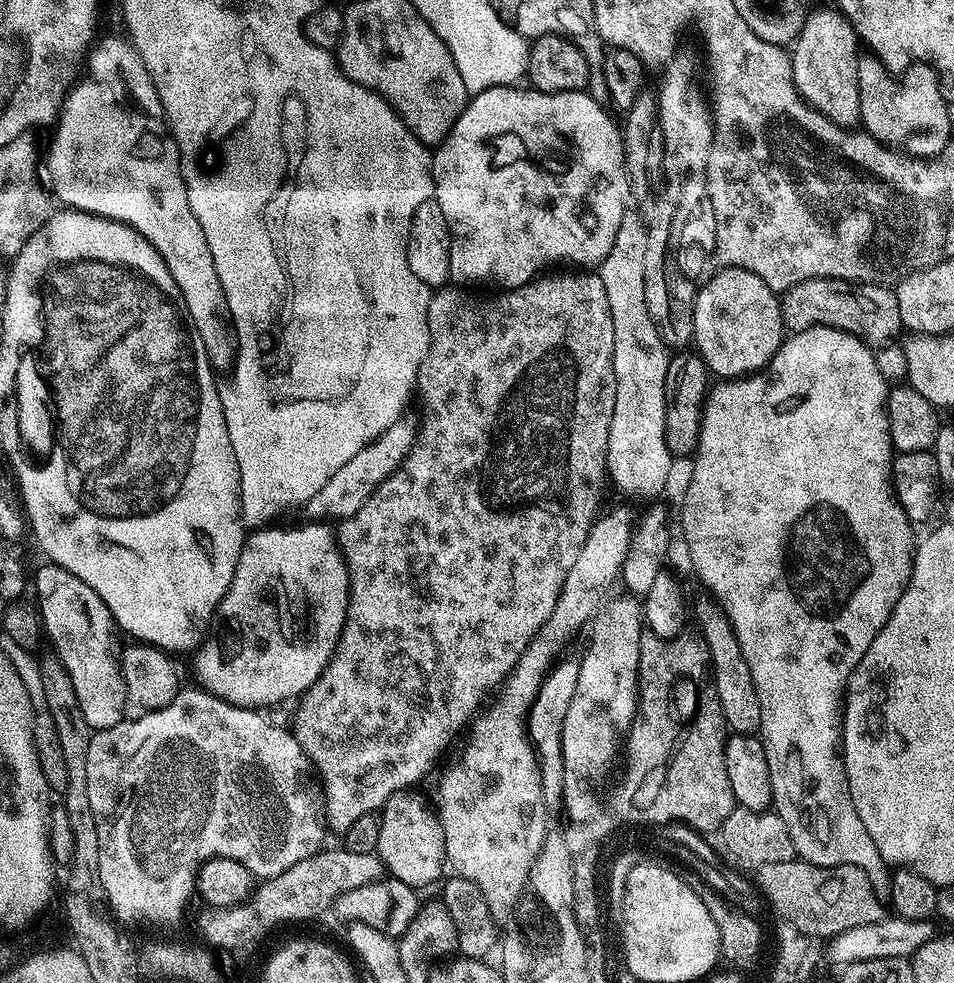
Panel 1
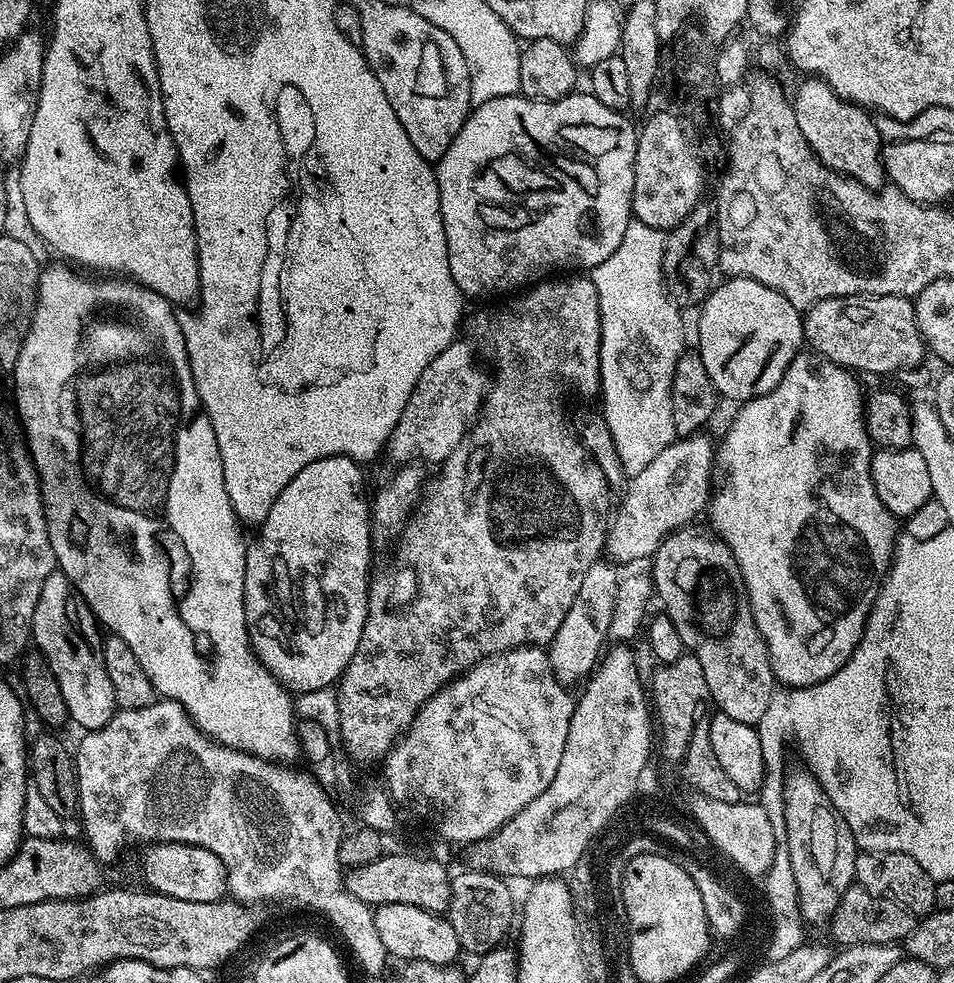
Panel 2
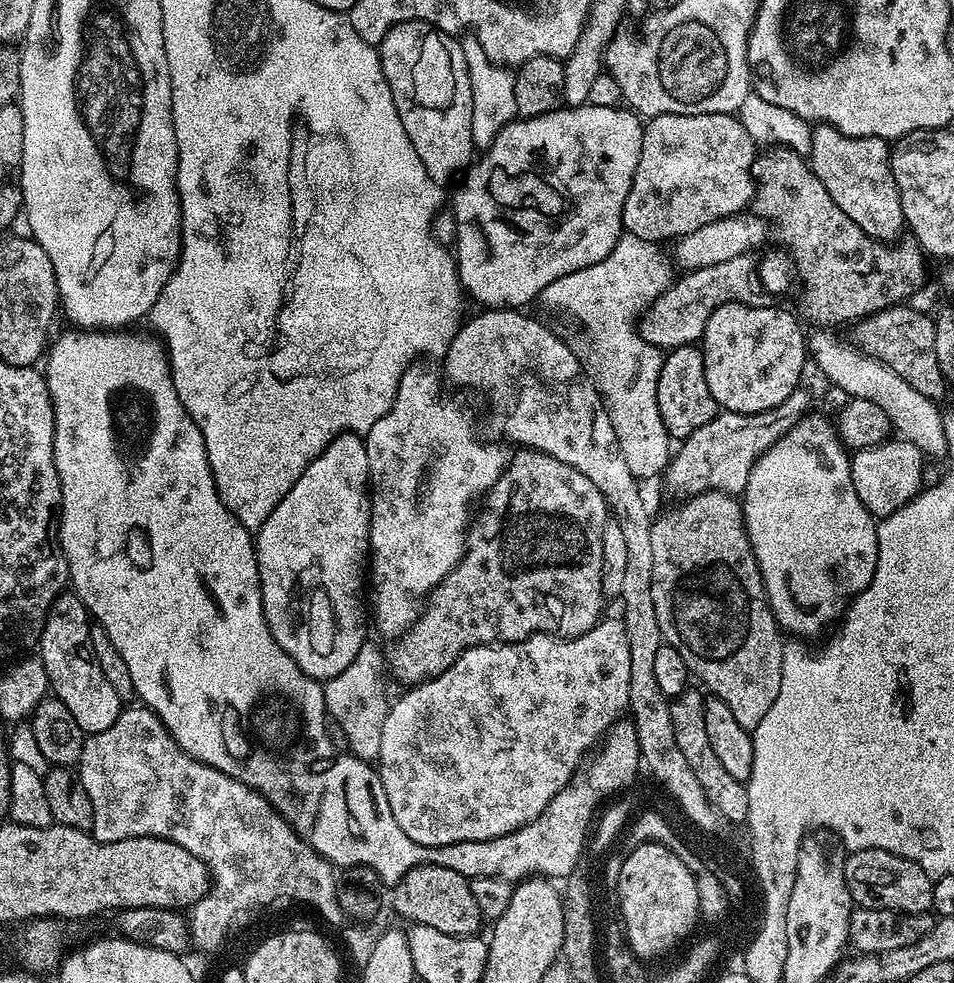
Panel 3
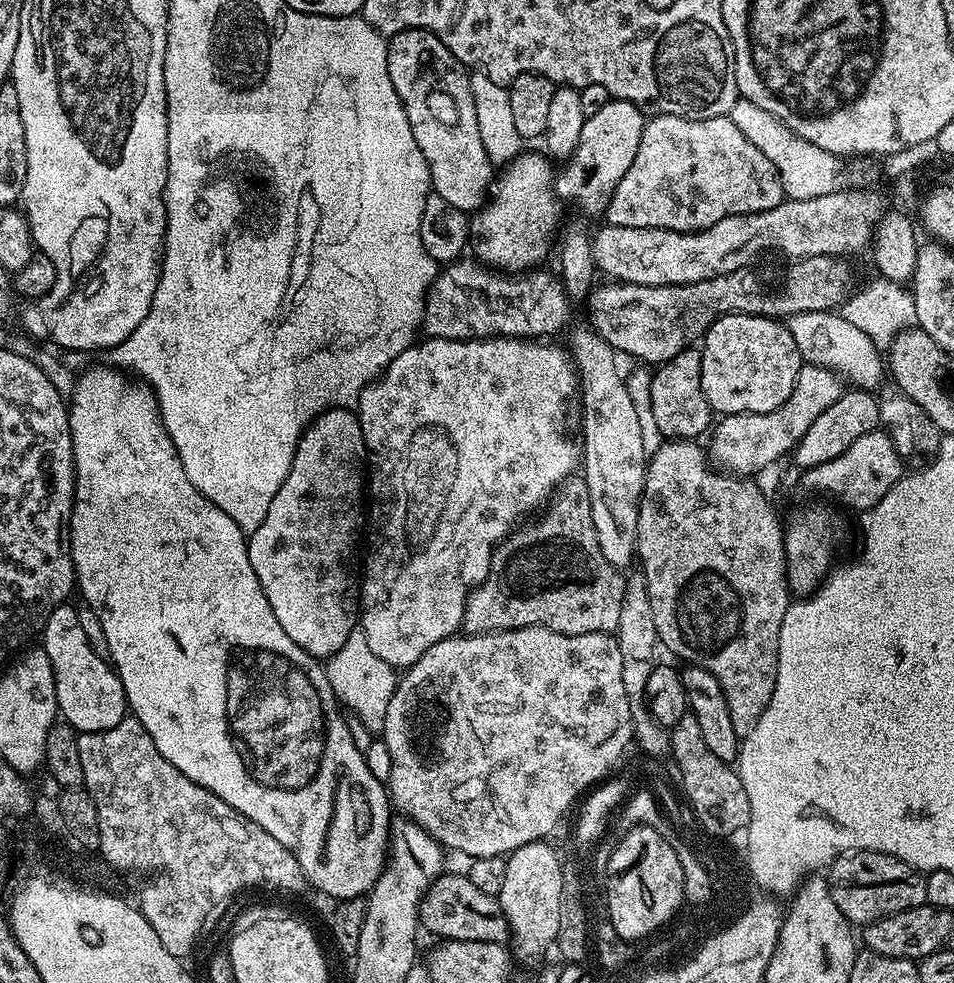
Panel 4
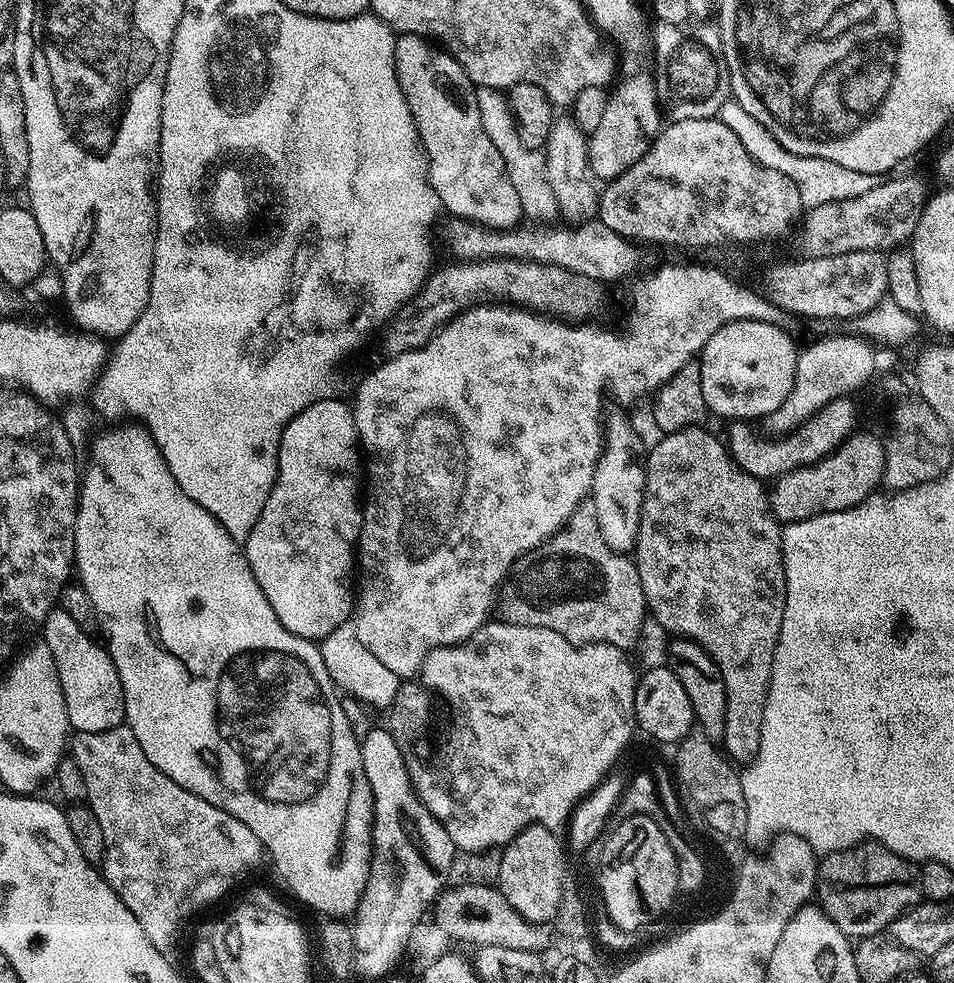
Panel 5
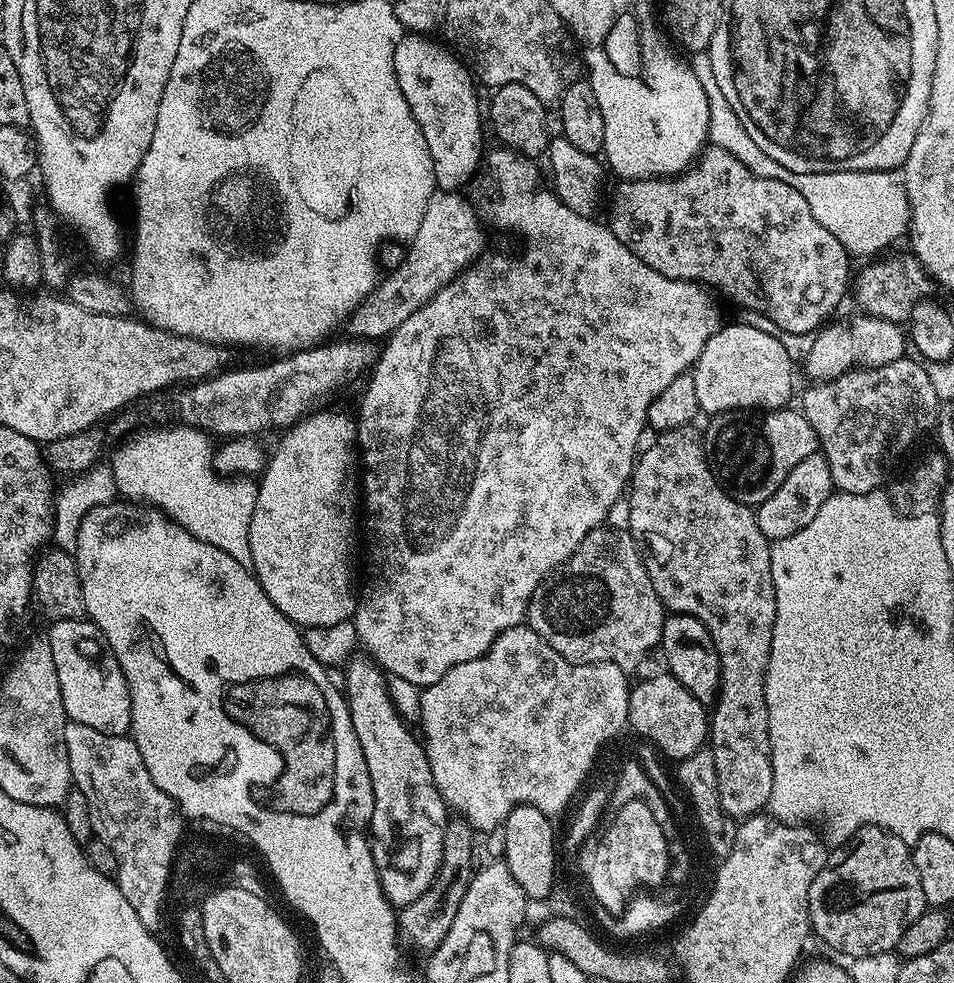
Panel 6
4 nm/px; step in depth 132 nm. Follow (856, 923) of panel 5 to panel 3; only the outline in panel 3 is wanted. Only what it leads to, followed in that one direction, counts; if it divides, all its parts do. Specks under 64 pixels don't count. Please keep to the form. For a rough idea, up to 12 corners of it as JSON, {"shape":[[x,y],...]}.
{"shape":[[890,850],[844,856],[853,905],[923,913],[932,881]]}

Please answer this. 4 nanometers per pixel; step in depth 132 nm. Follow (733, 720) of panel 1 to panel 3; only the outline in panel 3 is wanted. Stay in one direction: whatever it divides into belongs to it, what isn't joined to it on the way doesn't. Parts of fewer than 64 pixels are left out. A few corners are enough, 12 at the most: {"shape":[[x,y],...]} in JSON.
{"shape":[[741,501],[657,515],[660,635],[751,730],[786,640]]}

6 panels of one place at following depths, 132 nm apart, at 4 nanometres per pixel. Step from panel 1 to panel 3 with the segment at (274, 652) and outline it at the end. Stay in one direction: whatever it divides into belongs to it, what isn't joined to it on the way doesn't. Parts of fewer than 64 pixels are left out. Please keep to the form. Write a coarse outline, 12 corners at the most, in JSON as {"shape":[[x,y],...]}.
{"shape":[[364,436],[255,533],[274,642],[321,682],[365,643]]}

